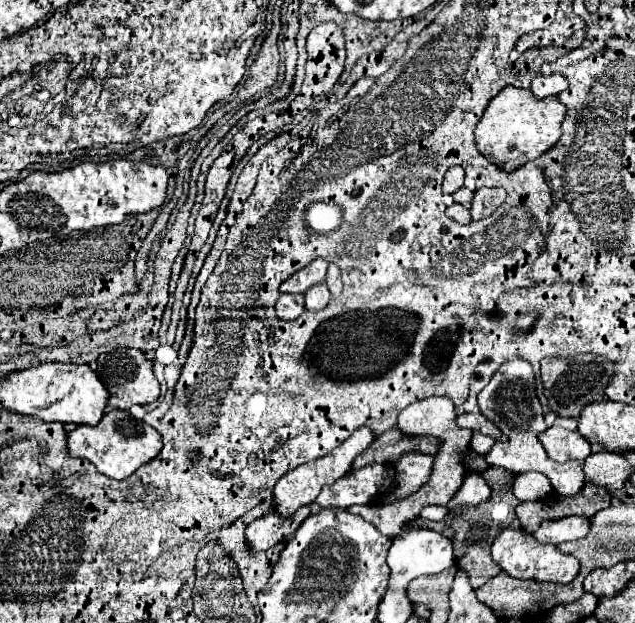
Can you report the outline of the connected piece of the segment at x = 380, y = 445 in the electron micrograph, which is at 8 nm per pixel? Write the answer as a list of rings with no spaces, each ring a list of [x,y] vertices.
[[[389,429],[387,433],[377,435],[373,445],[369,445],[369,449],[365,449],[365,453],[355,457],[351,471],[357,471],[359,467],[365,467],[371,463],[381,463],[381,465],[395,463],[407,451],[433,455],[435,449],[437,447],[435,447],[433,439],[413,439],[413,437],[401,435],[397,429]]]

